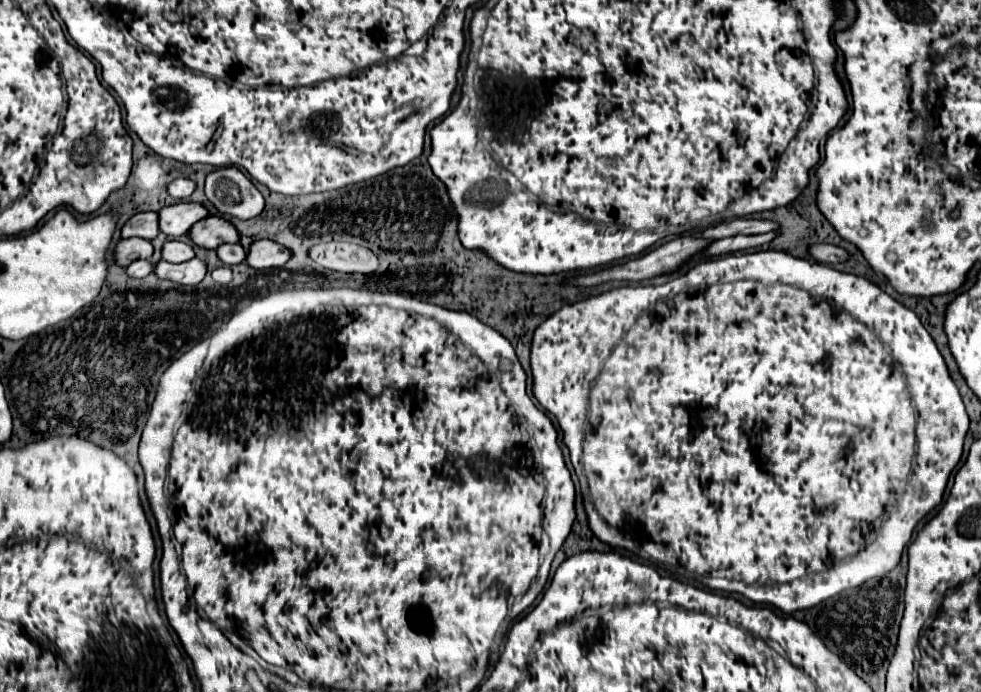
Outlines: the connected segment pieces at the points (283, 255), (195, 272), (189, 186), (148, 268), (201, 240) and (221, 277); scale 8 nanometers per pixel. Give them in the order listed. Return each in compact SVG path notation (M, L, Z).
M256 240L250 244L246 254L246 264L252 268L278 268L284 266L290 258L290 250L278 246L270 240Z
M198 258L180 264L160 260L158 264L154 264L154 274L162 280L174 280L178 284L198 284L206 274L206 264Z
M174 180L174 182L170 182L168 186L166 186L166 190L168 190L168 194L174 198L174 200L184 200L184 198L188 198L192 192L194 192L194 182L192 180Z
M136 260L136 262L132 262L126 268L126 272L132 278L146 278L152 272L152 262L148 262L148 260Z
M206 216L198 220L188 236L200 248L218 248L224 242L238 242L238 232L222 216Z
M220 266L216 270L212 270L212 278L216 284L220 286L228 286L232 280L232 270L228 266Z

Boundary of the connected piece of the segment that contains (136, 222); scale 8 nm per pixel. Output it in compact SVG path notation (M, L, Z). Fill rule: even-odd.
M138 212L122 226L122 238L146 238L152 240L158 234L158 214L156 212Z

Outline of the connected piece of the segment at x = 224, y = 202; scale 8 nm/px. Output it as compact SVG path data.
M236 166L210 172L206 176L204 194L220 214L228 214L240 220L254 218L264 210L264 198L260 190Z

